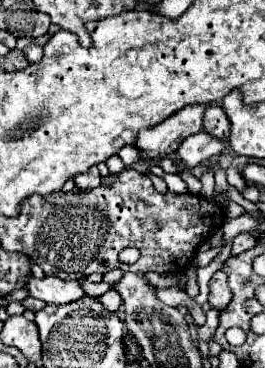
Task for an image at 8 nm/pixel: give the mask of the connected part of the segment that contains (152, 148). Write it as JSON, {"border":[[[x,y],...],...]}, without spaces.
{"border":[[[190,104],[190,108],[182,108],[182,112],[176,112],[174,116],[166,118],[162,124],[154,128],[146,128],[138,134],[136,146],[144,150],[150,158],[166,156],[176,152],[180,142],[190,136],[198,134],[202,130],[204,112],[210,108],[208,104]]]}

